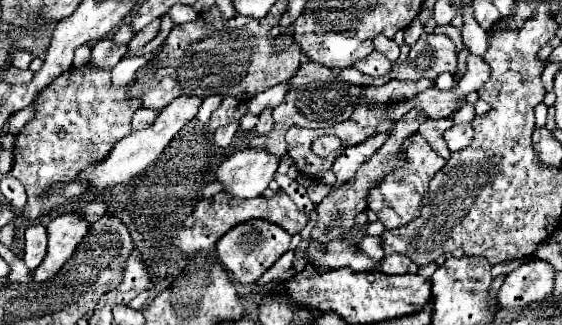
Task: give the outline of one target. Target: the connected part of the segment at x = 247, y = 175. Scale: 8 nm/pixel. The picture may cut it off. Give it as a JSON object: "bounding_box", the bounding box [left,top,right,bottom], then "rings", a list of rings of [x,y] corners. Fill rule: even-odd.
{"bounding_box":[217,148,281,198],"rings":[[[243,148],[233,152],[217,170],[217,180],[225,184],[225,192],[235,198],[257,198],[273,180],[273,174],[279,168],[281,158],[269,154],[265,148]]]}

